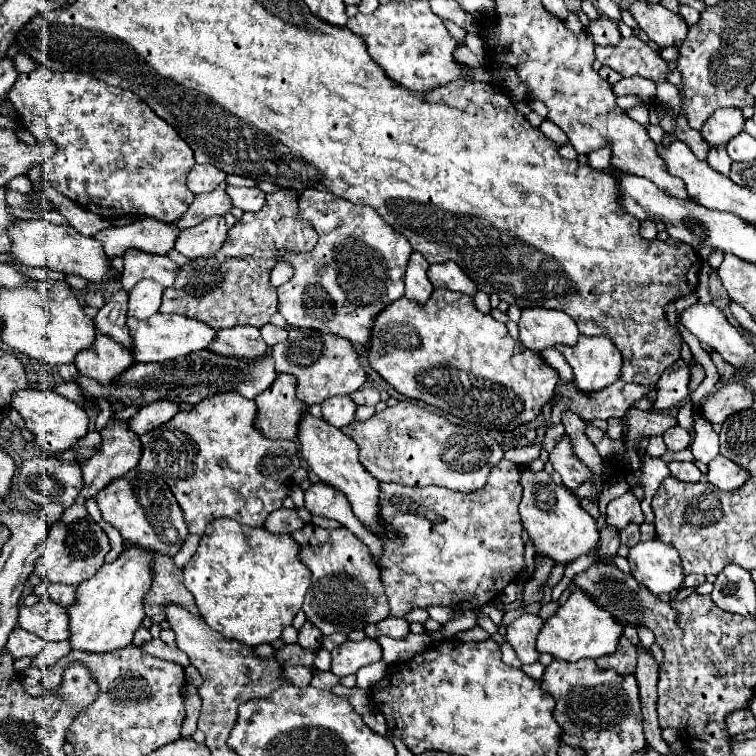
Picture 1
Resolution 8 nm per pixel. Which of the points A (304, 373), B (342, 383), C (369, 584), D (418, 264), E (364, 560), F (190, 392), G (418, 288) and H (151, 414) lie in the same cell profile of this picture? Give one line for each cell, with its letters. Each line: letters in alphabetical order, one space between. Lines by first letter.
A B
C E
D G
F
H

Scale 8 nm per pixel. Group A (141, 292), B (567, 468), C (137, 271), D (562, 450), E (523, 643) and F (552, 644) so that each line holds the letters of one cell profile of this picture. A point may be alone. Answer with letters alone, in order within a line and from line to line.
A
B D
C
E
F

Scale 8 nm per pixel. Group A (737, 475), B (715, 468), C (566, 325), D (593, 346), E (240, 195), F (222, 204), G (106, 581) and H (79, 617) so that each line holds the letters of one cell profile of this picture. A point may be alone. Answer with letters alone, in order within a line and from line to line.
A B
C
D
E
F
G H

